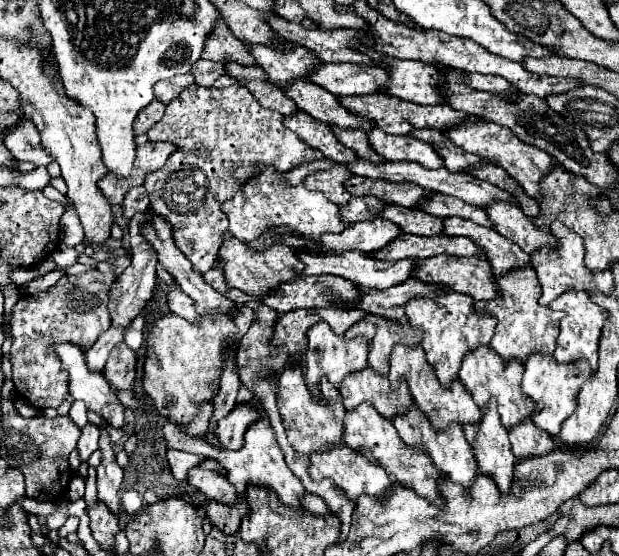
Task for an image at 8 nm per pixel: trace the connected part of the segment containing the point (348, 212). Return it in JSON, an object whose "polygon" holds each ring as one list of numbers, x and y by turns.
{"polygon":[[352,197,350,203,346,203,340,209,342,219,348,223,358,223,358,221,370,221,378,217,384,211,386,203,378,197]]}

